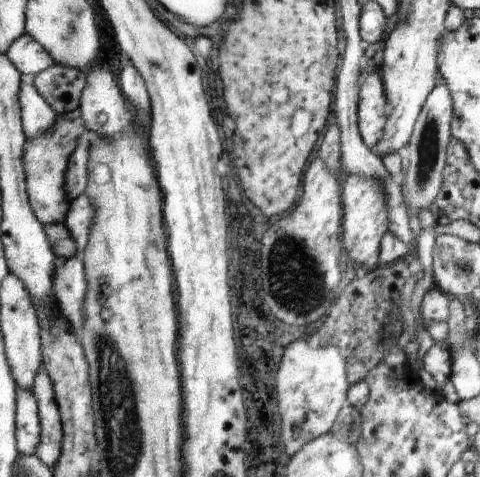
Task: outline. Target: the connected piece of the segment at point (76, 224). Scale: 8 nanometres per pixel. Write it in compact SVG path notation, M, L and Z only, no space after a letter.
M86 192L71 203L64 224L75 242L75 256L81 258L84 249L90 242L91 229L94 226L94 205Z

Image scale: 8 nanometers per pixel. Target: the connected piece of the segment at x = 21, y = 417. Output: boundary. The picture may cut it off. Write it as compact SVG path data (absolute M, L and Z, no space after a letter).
M18 388L17 396L17 446L20 454L34 455L38 452L39 442L42 440L40 434L39 405L34 391Z

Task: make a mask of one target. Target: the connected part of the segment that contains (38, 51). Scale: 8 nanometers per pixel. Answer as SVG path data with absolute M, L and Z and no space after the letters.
M26 33L12 44L6 51L6 56L20 70L20 74L30 74L30 76L36 76L56 64L50 52Z

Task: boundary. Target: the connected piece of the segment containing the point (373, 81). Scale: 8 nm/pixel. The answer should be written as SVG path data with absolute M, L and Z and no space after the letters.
M376 73L362 79L358 93L357 125L363 143L373 149L383 137L387 121L387 100L384 85Z

